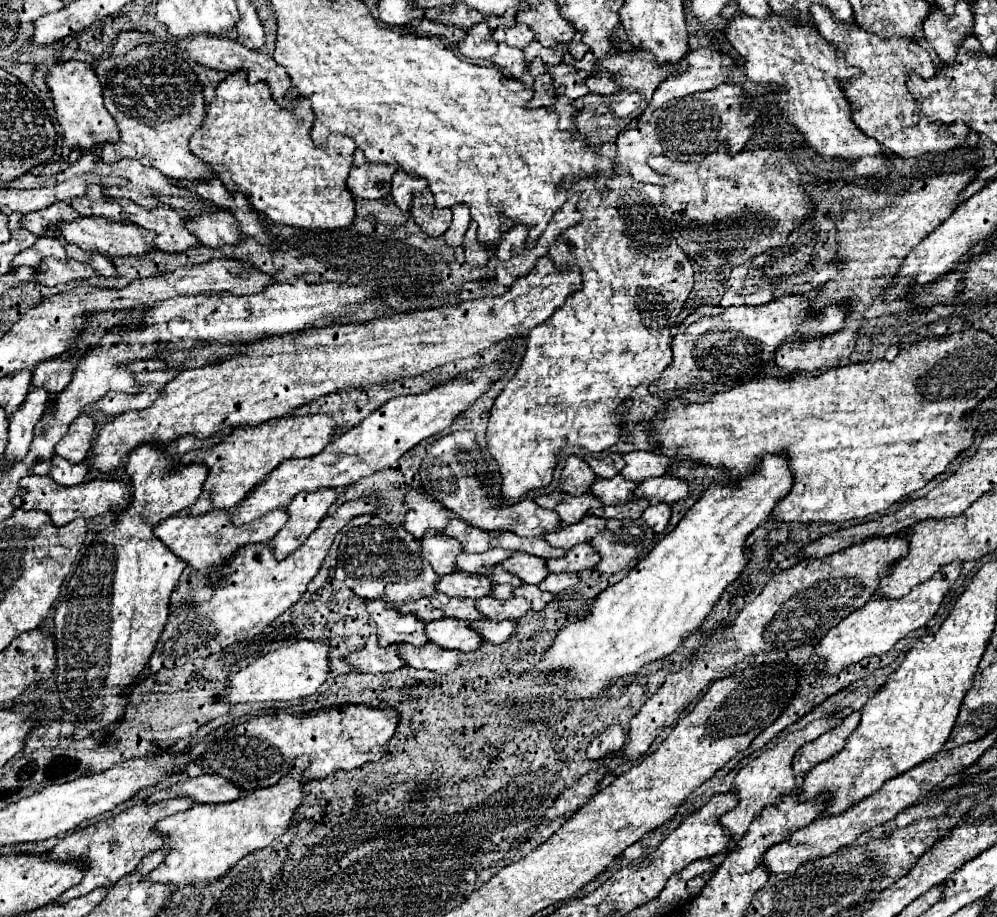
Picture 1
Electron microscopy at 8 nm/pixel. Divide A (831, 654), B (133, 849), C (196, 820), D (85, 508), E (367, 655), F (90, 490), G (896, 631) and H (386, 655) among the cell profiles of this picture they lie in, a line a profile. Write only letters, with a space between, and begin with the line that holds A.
A G
B
C
D F
E H

